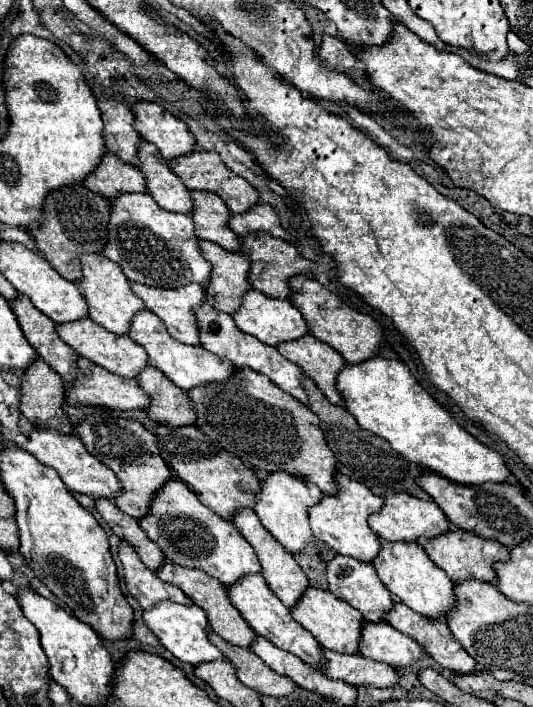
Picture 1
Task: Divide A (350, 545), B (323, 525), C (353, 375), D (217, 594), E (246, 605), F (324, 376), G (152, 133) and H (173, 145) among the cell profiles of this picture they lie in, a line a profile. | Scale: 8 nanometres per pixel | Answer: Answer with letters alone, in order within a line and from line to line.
A B
C
D
E
F
G H

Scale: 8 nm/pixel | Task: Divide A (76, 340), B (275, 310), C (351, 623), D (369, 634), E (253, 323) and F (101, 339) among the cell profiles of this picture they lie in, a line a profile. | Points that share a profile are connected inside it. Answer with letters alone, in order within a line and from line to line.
A F
B E
C
D

